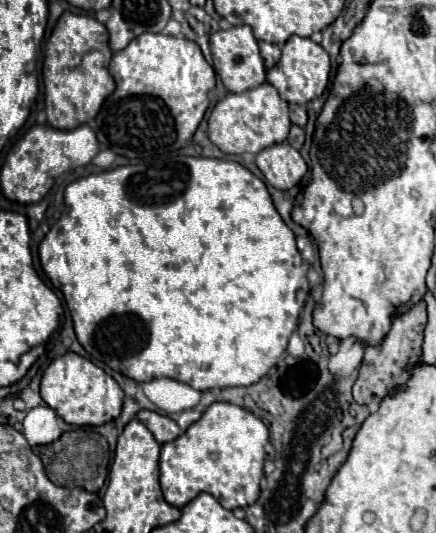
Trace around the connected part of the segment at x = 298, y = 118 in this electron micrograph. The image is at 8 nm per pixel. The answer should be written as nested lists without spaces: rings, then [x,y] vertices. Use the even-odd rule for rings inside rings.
[[[289,104],[289,110],[291,110],[291,122],[293,124],[297,124],[297,126],[305,126],[307,124],[305,106],[301,106],[301,104]]]

